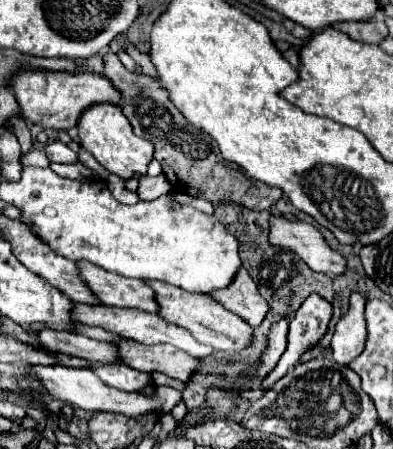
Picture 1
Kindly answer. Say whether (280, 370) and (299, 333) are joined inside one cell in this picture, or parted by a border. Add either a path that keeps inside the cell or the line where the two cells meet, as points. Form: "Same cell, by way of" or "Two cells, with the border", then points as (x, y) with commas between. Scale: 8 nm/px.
Same cell, by way of (293, 351)

